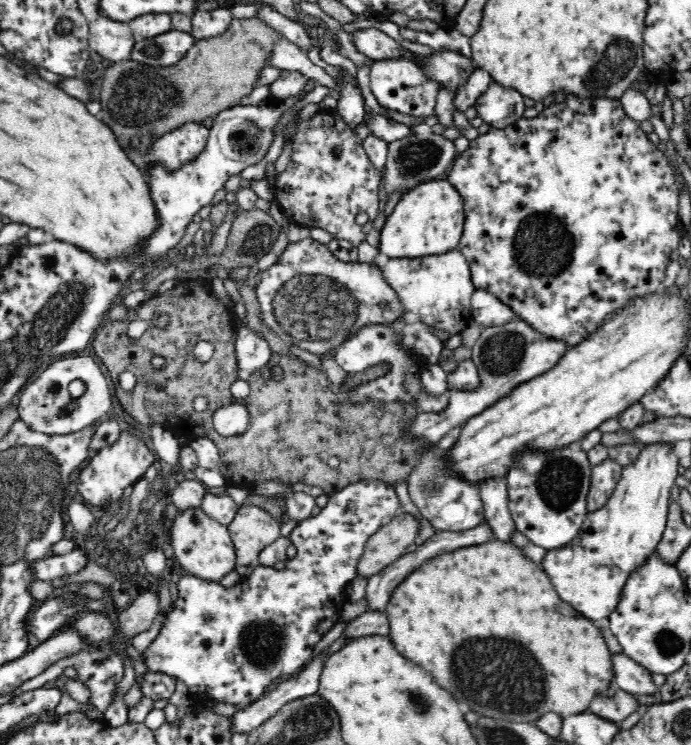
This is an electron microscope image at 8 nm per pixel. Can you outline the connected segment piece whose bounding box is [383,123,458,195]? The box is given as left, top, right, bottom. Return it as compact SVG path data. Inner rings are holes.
M418 123L414 128L416 128L414 136L389 144L383 182L389 195L395 191L400 191L401 194L404 194L412 186L440 176L450 168L458 154L453 142L445 139L442 135L434 134L428 124Z

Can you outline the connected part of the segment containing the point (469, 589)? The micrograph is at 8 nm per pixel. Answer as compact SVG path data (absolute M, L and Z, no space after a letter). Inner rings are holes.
M496 538L485 544L458 548L454 552L442 553L436 558L430 557L430 560L427 558L424 560L424 564L416 566L416 570L412 569L408 576L404 577L404 580L396 586L396 590L392 590L385 614L388 614L390 640L396 646L396 650L402 652L402 656L406 656L406 658L414 660L416 664L420 664L422 668L426 668L434 676L436 684L442 684L442 688L450 688L450 692L456 700L460 700L462 704L466 704L477 714L482 714L482 717L488 716L488 718L496 718L496 720L500 718L500 720L519 723L535 721L536 718L550 711L561 712L562 716L567 717L576 712L586 711L588 702L594 696L610 691L608 688L613 679L612 663L610 663L610 650L602 640L601 631L590 622L590 619L578 616L579 613L560 598L542 566L534 564L513 542Z

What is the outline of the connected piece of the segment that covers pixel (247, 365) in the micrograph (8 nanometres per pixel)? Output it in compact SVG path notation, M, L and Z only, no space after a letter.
M242 326L235 336L236 374L240 380L250 381L267 365L271 350L254 331Z

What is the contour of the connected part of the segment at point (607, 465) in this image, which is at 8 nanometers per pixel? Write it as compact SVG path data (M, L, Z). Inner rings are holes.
M610 459L591 469L590 488L587 496L587 509L589 513L600 510L620 480L622 467Z

